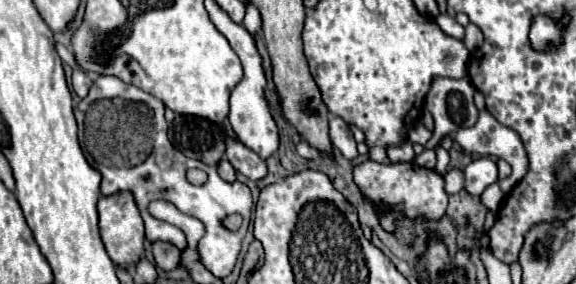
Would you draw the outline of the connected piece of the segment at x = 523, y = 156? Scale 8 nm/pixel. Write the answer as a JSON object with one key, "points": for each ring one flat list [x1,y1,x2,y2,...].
{"points":[[487,110,479,112,479,120,473,128,459,130,455,134,457,144,465,152,477,152,481,156,497,156,511,164,513,174,501,182,501,188,509,192,529,170,529,158,517,132,499,124]]}

